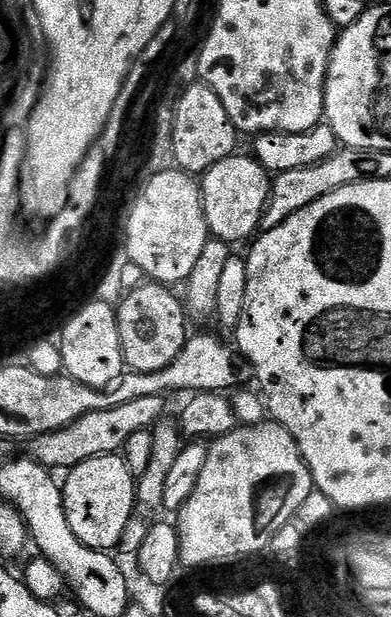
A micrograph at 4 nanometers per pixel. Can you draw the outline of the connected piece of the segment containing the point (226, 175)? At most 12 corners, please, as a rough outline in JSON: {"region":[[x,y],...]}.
{"region":[[235,152],[201,175],[219,242],[259,233],[272,175]]}

